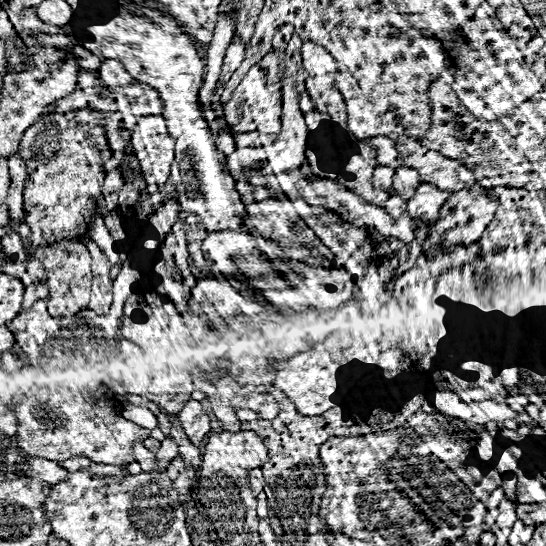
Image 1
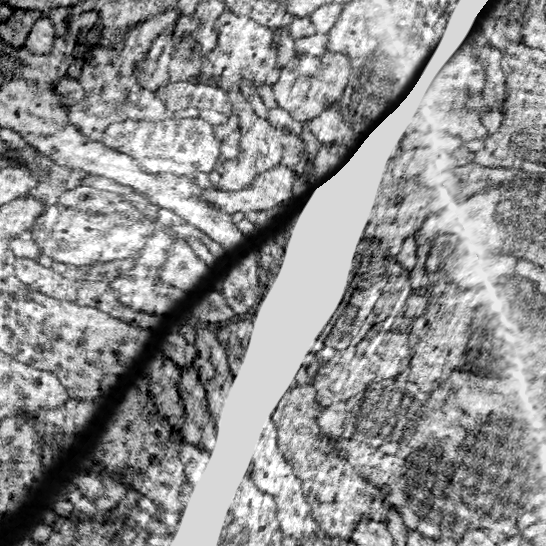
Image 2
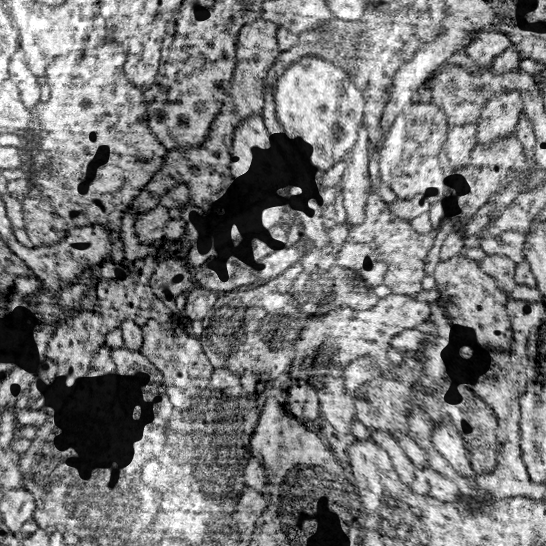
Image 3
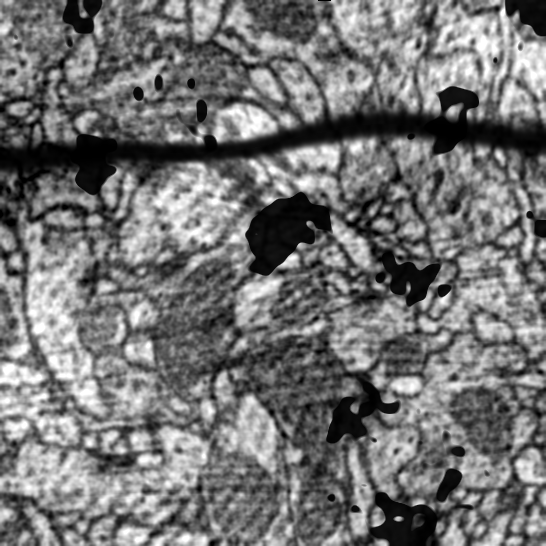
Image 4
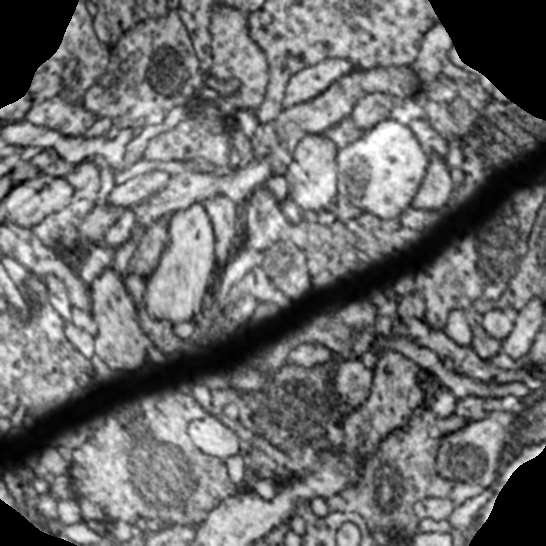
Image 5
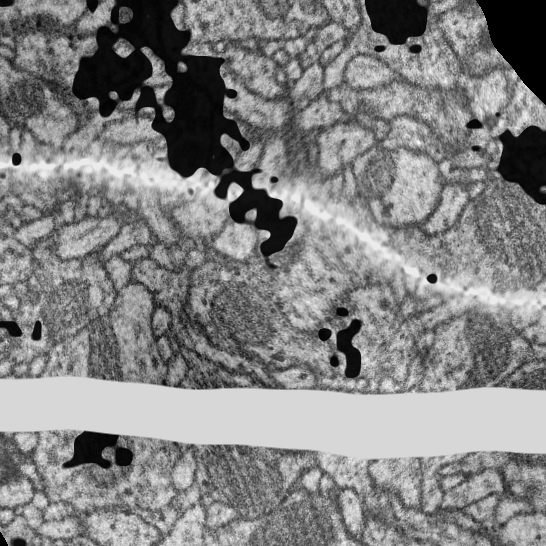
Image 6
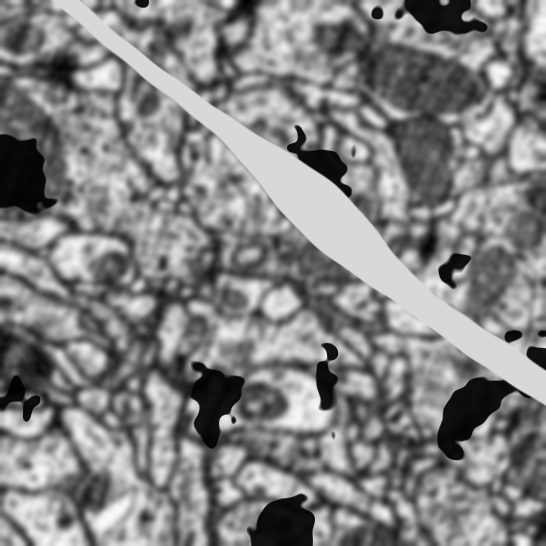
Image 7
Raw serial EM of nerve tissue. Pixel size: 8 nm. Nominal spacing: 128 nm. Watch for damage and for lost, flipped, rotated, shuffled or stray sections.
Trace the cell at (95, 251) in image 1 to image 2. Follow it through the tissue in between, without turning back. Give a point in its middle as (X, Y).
(329, 125)

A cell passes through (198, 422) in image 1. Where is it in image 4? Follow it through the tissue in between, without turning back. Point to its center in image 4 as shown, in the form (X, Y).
(223, 389)

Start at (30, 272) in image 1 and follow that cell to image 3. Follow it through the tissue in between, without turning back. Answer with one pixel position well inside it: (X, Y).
(523, 275)

